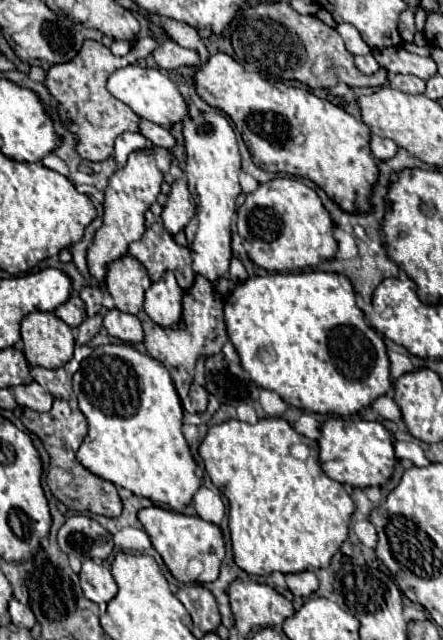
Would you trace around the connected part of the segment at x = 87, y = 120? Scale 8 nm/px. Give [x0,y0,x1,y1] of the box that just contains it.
[46,36,158,162]

